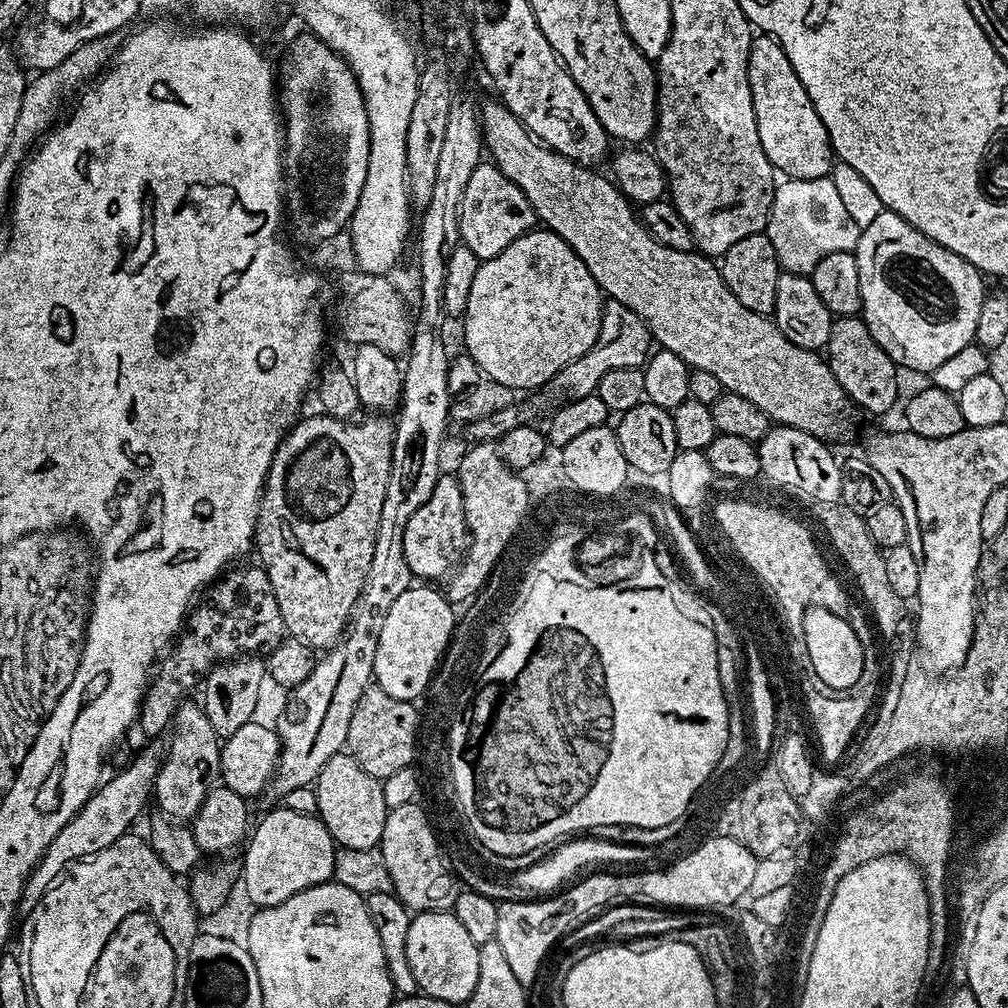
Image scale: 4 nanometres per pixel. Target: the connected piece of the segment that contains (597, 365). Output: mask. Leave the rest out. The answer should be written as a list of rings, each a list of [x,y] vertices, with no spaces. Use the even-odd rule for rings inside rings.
[[[608,300],[604,306],[602,322],[600,323],[600,333],[582,358],[570,362],[570,366],[562,366],[554,378],[550,378],[542,389],[542,396],[545,401],[556,400],[557,405],[569,404],[578,398],[586,398],[595,393],[598,382],[602,382],[602,374],[610,370],[626,370],[627,368],[639,368],[647,361],[653,351],[654,341],[652,333],[648,331],[648,325],[634,314],[622,302]]]

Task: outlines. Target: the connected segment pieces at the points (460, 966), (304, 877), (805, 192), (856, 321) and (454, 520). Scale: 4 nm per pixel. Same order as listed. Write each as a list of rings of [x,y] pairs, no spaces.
[[[455,911],[417,912],[412,916],[410,931],[406,934],[406,962],[410,962],[417,989],[423,995],[450,1002],[453,1006],[467,1005],[470,994],[474,994],[474,986],[478,986],[479,953],[480,945],[474,942],[474,938],[470,938],[470,933],[462,927],[462,922],[458,922]]]
[[[276,806],[260,820],[260,825],[251,829],[244,852],[246,890],[257,909],[278,906],[294,894],[312,887],[313,884],[327,884],[333,879],[334,858],[337,843],[330,830],[320,821],[319,815],[294,814]]]
[[[828,176],[813,180],[788,178],[777,183],[766,235],[774,246],[774,254],[778,254],[783,271],[808,276],[826,254],[855,252],[861,231],[854,218],[850,218],[846,205],[840,201],[838,189]]]
[[[859,315],[841,316],[833,319],[826,359],[838,386],[847,394],[857,409],[865,408],[868,412],[888,412],[896,404],[896,395],[900,384],[896,381],[898,365],[874,342],[870,330]]]
[[[441,474],[434,486],[434,494],[418,506],[414,518],[406,525],[406,562],[410,562],[413,577],[425,576],[425,581],[436,582],[439,576],[447,577],[466,555],[470,543],[468,523],[464,513],[464,499],[460,481],[455,475]]]

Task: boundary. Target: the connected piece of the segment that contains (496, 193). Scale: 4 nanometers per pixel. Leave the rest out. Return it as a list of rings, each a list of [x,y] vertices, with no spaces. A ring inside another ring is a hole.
[[[481,162],[466,184],[460,208],[460,238],[462,244],[483,262],[502,254],[510,242],[526,235],[537,227],[536,211],[530,206],[526,194],[502,174],[495,164]]]

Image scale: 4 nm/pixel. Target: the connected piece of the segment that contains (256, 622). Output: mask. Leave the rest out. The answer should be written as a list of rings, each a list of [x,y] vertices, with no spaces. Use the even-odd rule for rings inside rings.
[[[233,567],[225,571],[195,601],[186,617],[186,627],[179,633],[174,647],[155,665],[148,689],[144,692],[144,701],[140,703],[138,728],[152,736],[148,738],[159,737],[156,735],[171,725],[180,705],[191,697],[188,695],[195,688],[197,691],[202,678],[216,665],[226,660],[270,654],[285,640],[282,610],[274,586],[270,586],[270,578],[263,567],[255,567]]]

